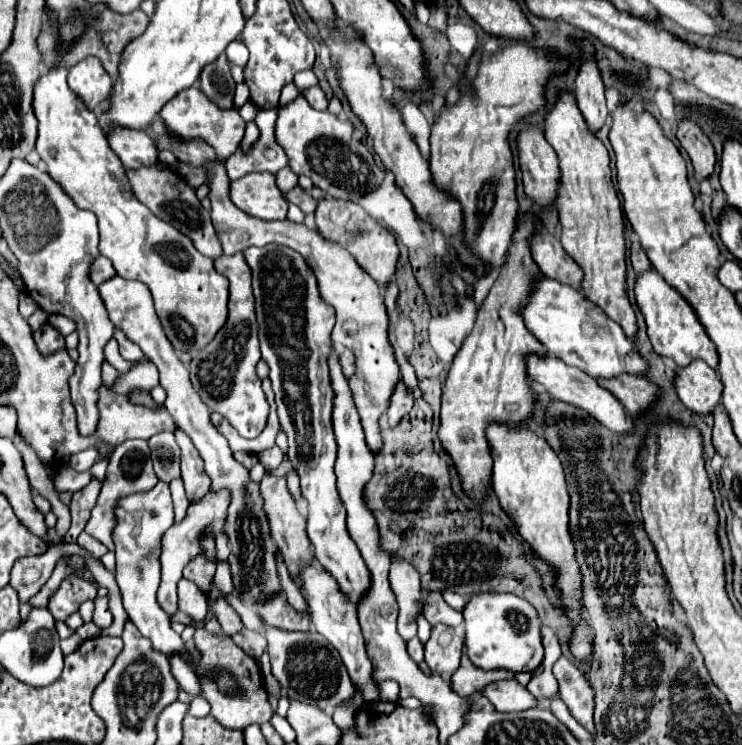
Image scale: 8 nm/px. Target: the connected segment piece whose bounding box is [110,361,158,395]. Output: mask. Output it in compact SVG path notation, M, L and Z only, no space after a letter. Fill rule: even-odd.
M148 361L148 363L136 365L130 373L121 373L118 381L116 381L110 390L115 393L126 395L133 389L150 391L156 383L158 383L158 381L156 381L156 371L154 371L154 365L150 365L150 361Z

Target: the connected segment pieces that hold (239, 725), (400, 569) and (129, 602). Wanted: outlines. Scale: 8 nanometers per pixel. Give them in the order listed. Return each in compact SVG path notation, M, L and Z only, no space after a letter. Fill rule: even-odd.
M196 629L194 633L194 645L200 653L198 661L198 681L200 681L200 697L204 697L212 705L212 715L222 723L224 727L230 729L246 729L252 723L266 723L272 717L272 707L268 703L266 689L262 685L262 675L258 669L258 663L248 657L240 647L234 645L234 641L226 643L226 639L218 639L210 635L205 629ZM224 669L230 671L230 675L238 683L238 691L232 693L222 693L218 683L216 683L216 671Z
M396 553L390 557L392 557L392 565L390 565L388 579L400 607L398 631L404 641L410 641L412 637L416 637L416 617L422 613L420 575L406 559L398 557Z
M158 481L158 485L146 493L136 493L126 499L120 499L116 505L116 525L112 531L112 539L116 545L116 583L122 591L122 601L128 617L134 621L138 631L150 639L154 649L162 651L164 655L170 653L182 653L190 667L196 669L196 661L186 651L180 635L176 635L170 627L168 615L162 611L162 607L156 601L156 591L160 585L160 541L166 529L174 523L174 507L170 489L166 483Z

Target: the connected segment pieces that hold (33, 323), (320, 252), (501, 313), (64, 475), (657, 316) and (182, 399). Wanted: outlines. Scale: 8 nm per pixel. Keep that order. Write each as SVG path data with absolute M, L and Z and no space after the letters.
M38 307L38 309L28 318L28 324L32 328L32 331L37 331L41 325L46 322L49 315L49 313L46 313L42 308Z
M210 163L210 167L206 169L212 201L212 223L226 255L236 255L252 245L280 243L298 251L314 271L322 299L336 309L332 341L348 347L356 355L356 373L348 379L348 387L352 391L356 411L362 419L366 443L372 455L378 455L382 451L380 417L386 413L390 397L400 381L400 367L388 341L388 315L378 283L362 267L358 267L356 259L342 245L324 239L318 231L308 229L302 223L292 223L288 219L286 223L262 223L262 219L250 219L250 215L234 207L234 203L230 201L230 183L224 163Z
M518 223L518 229L512 239L512 247L508 249L506 263L501 267L496 283L490 289L490 295L478 309L478 317L476 317L476 325L474 325L472 333L464 339L462 349L454 357L454 363L452 363L452 369L450 369L450 375L444 385L444 393L442 393L442 415L440 415L442 425L440 425L438 437L444 445L444 449L450 453L450 457L462 477L464 491L474 501L484 501L488 479L492 475L492 459L490 459L490 449L488 449L486 433L484 433L486 427L492 421L510 423L510 427L524 425L524 419L532 413L534 403L536 403L534 393L532 393L530 385L526 383L526 367L522 367L522 355L526 355L526 351L544 351L544 347L538 343L538 339L534 339L534 335L530 335L530 331L526 331L526 325L522 323L522 319L518 319L518 303L522 303L522 299L528 298L534 281L542 275L530 257L530 247L528 247L530 239L528 237L532 233L536 233L536 229L532 225Z
M58 469L56 475L54 475L54 483L56 483L56 489L62 493L62 491L80 491L82 487L86 487L92 479L92 473L78 473L74 469Z
M650 269L650 271L640 273L634 283L634 295L636 295L638 309L642 311L646 319L650 343L658 355L672 359L676 367L686 367L694 359L704 359L712 369L716 369L718 365L716 347L710 341L706 329L702 327L696 311L674 287L670 287L662 279L662 275L658 275L658 271Z
M118 275L112 279L104 281L98 285L98 293L110 313L110 321L126 333L130 341L134 341L144 355L158 367L160 371L160 385L166 389L168 399L164 401L166 409L170 415L174 415L174 421L178 427L192 439L196 445L200 457L204 459L204 469L212 479L212 491L218 487L230 487L234 491L234 503L230 503L228 519L224 531L230 537L230 569L232 569L232 579L234 579L234 589L236 591L246 591L248 585L254 583L266 583L266 585L276 585L276 591L280 591L278 585L278 573L276 573L276 543L270 539L268 533L268 523L266 523L266 513L262 511L262 499L258 499L258 483L250 481L248 469L242 467L238 461L234 461L232 451L214 431L214 425L210 423L210 409L202 403L202 399L196 395L190 379L188 379L188 367L176 357L170 341L166 339L162 325L158 323L156 311L152 307L152 295L140 281L128 281Z

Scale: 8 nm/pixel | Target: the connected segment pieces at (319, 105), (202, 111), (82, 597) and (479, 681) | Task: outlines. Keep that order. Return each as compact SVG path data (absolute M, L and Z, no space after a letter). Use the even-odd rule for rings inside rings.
M316 85L316 87L308 87L308 89L304 89L302 95L308 99L308 103L310 103L314 109L318 109L318 111L326 111L326 107L328 107L328 99L326 99L324 91L322 91L318 85Z
M198 87L180 91L174 99L170 99L170 103L166 103L166 107L162 107L160 119L172 137L178 137L184 141L186 139L202 139L210 147L214 147L218 157L224 161L240 147L240 141L244 137L244 127L246 127L244 119L240 117L240 113L236 109L218 107Z
M68 577L56 589L56 593L50 595L48 609L54 615L54 619L64 621L74 611L78 611L78 607L84 601L92 601L94 597L96 597L96 585L94 583L86 583L86 579L78 579L78 577Z
M462 655L462 663L460 669L454 673L454 677L450 677L454 691L458 691L458 695L474 695L480 693L482 687L486 687L486 683L492 681L512 679L515 674L506 669L498 669L498 671L484 671L480 667L476 667L468 655Z

